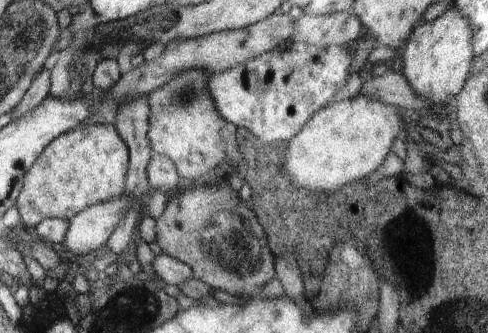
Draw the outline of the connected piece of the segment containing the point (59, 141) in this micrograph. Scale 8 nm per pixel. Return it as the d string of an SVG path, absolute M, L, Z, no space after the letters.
M90 124L84 128L66 132L53 141L38 156L37 163L30 168L25 176L24 187L21 189L17 208L25 227L37 227L44 219L60 218L71 220L78 212L91 205L108 200L116 200L125 192L125 177L129 166L129 151L124 140L117 134L113 125Z

